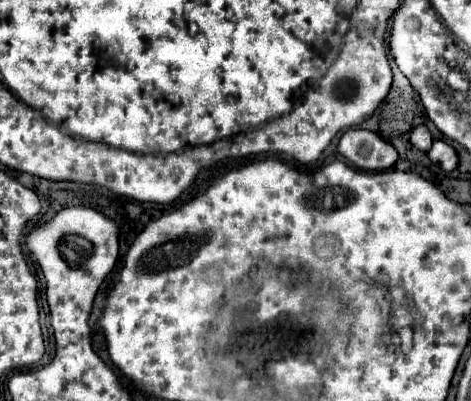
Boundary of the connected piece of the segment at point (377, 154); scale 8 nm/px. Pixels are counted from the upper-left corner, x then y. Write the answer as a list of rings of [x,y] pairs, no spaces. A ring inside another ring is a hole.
[[[366,129],[346,131],[340,137],[338,153],[344,155],[352,165],[366,171],[390,169],[398,161],[398,151],[376,133]]]

